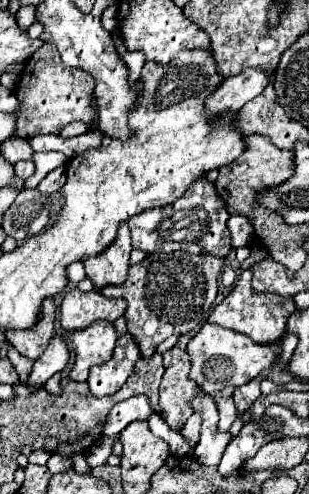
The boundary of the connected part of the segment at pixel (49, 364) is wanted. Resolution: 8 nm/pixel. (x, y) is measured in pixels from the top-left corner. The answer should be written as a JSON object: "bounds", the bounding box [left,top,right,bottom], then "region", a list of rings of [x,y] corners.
{"bounds":[28,334,70,384],"region":[[[54,334],[50,338],[50,344],[46,348],[46,352],[34,362],[34,368],[32,368],[32,374],[28,378],[30,384],[44,384],[50,376],[62,372],[66,368],[70,360],[70,352],[68,352],[68,346],[64,342],[62,336]]]}

